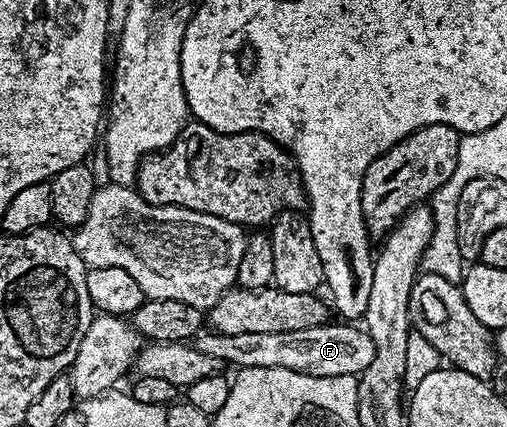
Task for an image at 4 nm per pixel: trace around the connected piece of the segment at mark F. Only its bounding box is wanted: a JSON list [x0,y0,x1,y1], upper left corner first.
[194,321,376,377]

